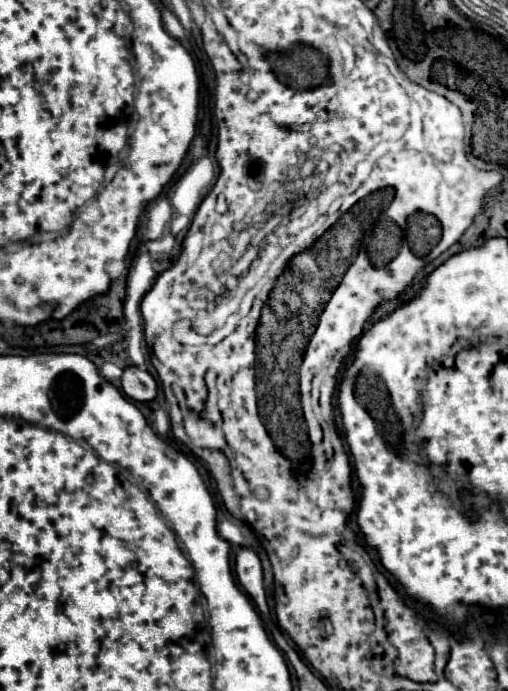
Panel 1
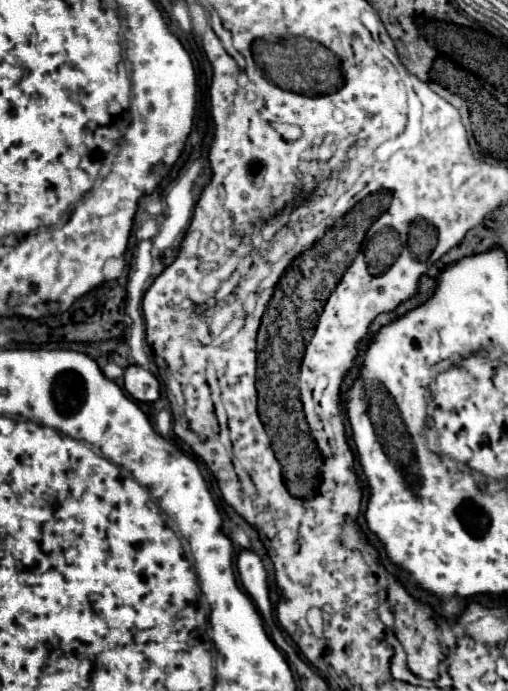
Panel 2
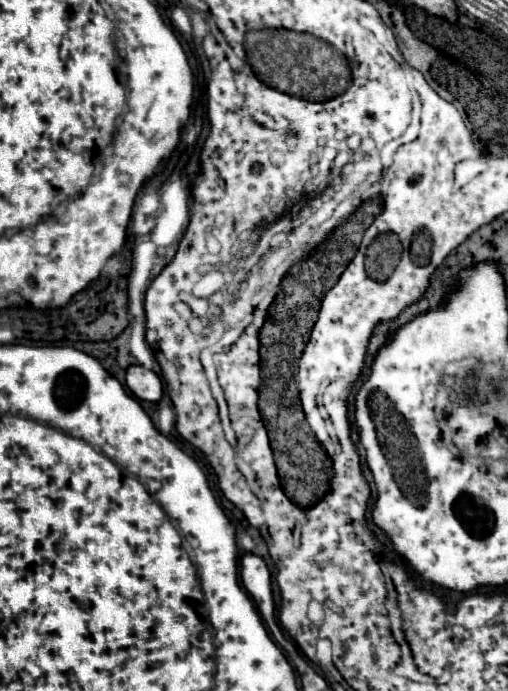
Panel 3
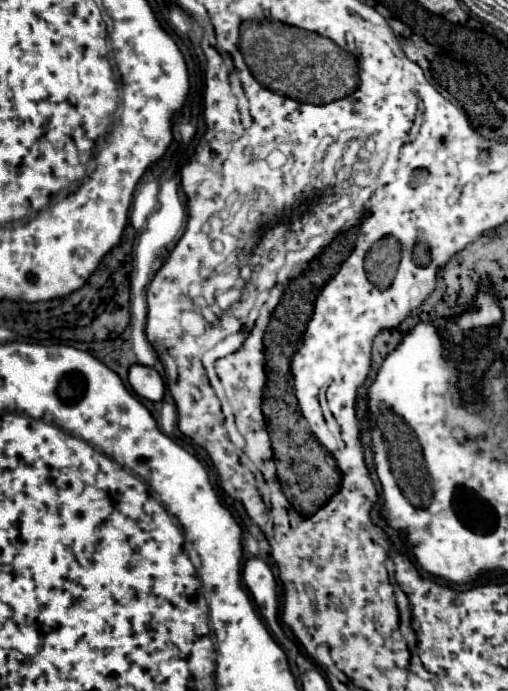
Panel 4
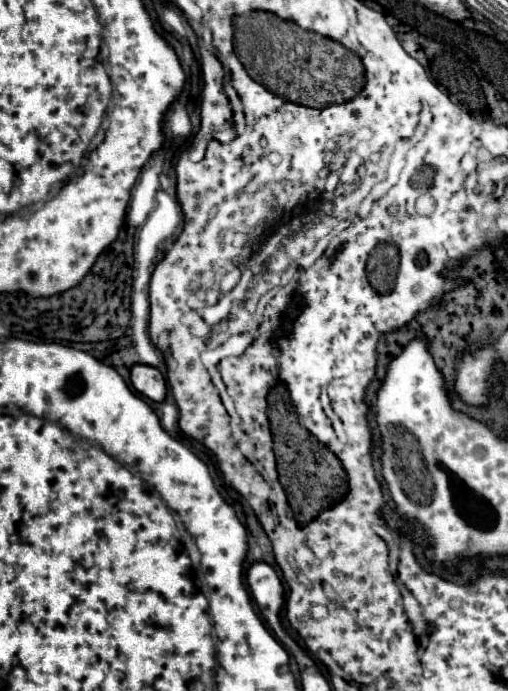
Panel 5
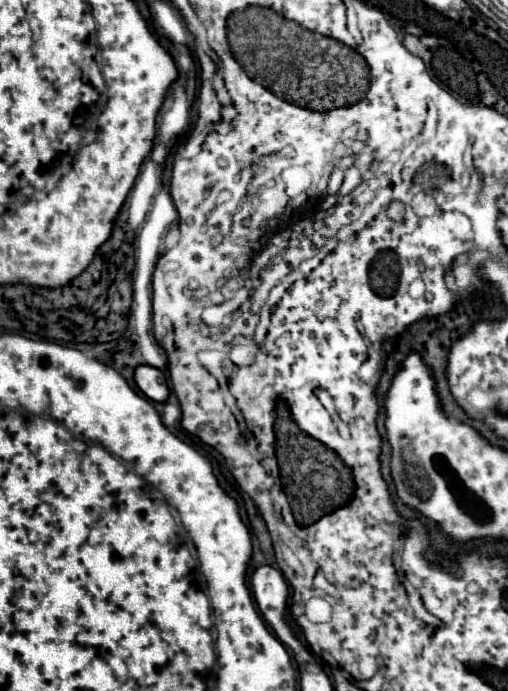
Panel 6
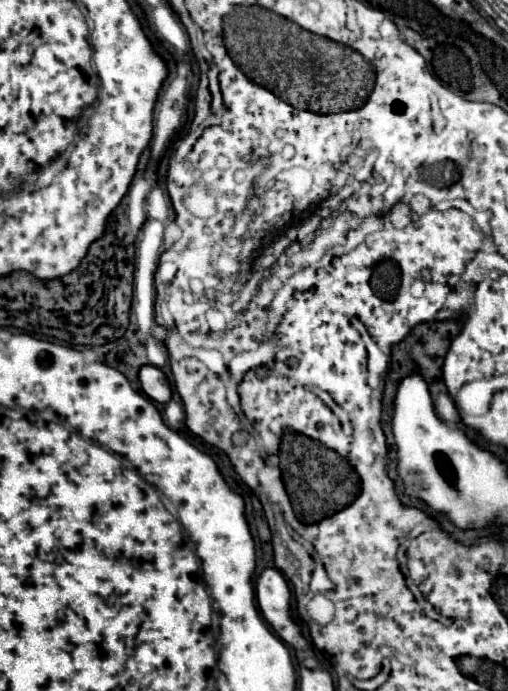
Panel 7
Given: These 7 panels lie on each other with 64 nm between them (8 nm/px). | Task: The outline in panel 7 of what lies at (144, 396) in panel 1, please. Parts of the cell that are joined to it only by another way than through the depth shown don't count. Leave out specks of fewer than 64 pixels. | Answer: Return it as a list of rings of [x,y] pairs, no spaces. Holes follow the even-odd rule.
[[[142,366],[140,368],[140,384],[146,396],[154,402],[170,402],[172,398],[172,388],[164,372],[156,366]]]

